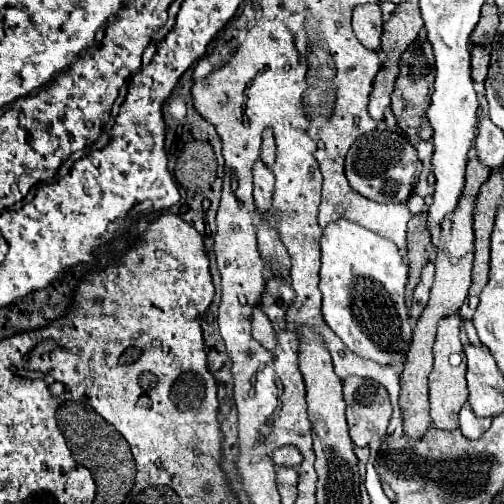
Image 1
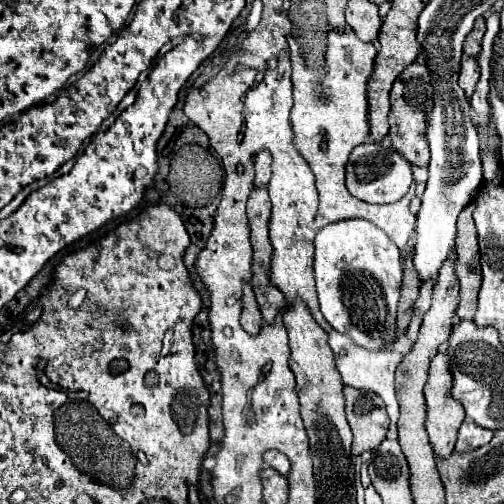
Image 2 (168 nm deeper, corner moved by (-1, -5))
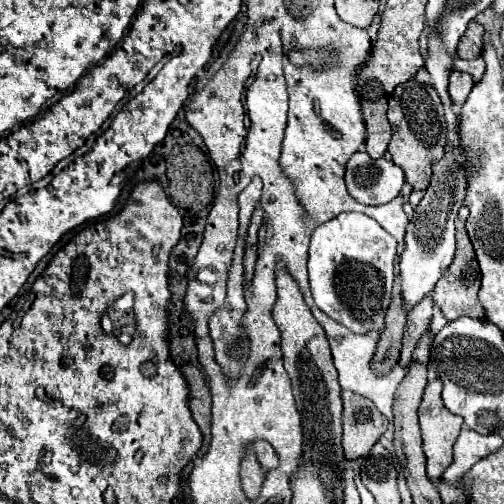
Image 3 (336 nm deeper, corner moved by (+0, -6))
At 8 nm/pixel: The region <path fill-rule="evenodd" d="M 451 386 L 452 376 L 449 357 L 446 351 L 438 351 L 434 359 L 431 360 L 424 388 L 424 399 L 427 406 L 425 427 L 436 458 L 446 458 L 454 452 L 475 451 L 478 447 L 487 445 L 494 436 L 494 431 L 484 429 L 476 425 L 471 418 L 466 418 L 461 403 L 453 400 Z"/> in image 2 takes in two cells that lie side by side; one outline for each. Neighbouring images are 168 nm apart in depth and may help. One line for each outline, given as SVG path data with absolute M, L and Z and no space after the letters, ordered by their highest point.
M438 351L431 360L428 378L424 388L424 399L427 406L425 427L429 443L436 458L446 458L454 453L458 432L463 420L466 419L464 409L459 401L453 400L451 393L452 376L450 361L446 351Z
M466 418L459 428L454 452L468 453L475 451L478 447L487 445L493 439L493 436L494 431L484 429L476 425L471 418Z

